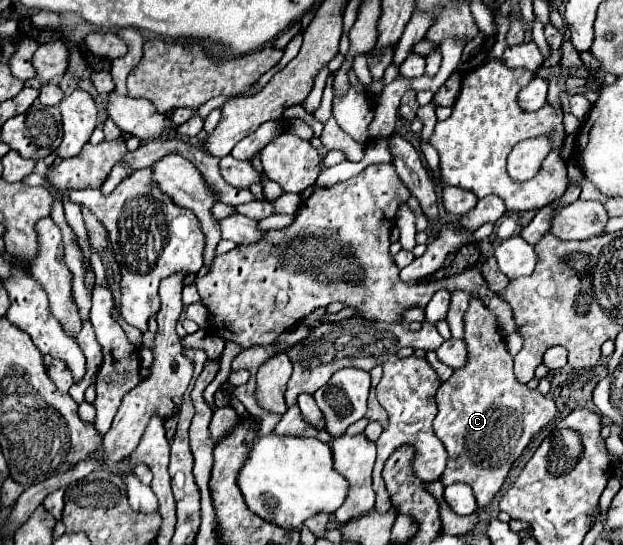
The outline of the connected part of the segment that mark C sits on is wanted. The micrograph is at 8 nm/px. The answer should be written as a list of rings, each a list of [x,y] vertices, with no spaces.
[[[471,295],[465,313],[465,345],[467,365],[455,369],[437,391],[435,401],[439,413],[433,421],[433,431],[449,453],[447,469],[441,475],[443,485],[457,481],[471,485],[477,505],[483,509],[503,487],[513,461],[557,411],[551,397],[545,397],[537,389],[529,389],[515,379],[513,355],[507,351],[497,317],[475,295]]]

